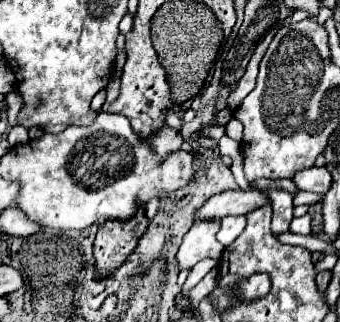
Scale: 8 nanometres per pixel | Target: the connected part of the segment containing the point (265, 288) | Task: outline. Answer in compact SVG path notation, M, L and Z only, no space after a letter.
M255 274L243 282L239 282L239 288L237 288L237 294L245 300L255 300L259 296L265 296L271 288L271 280L267 274Z

